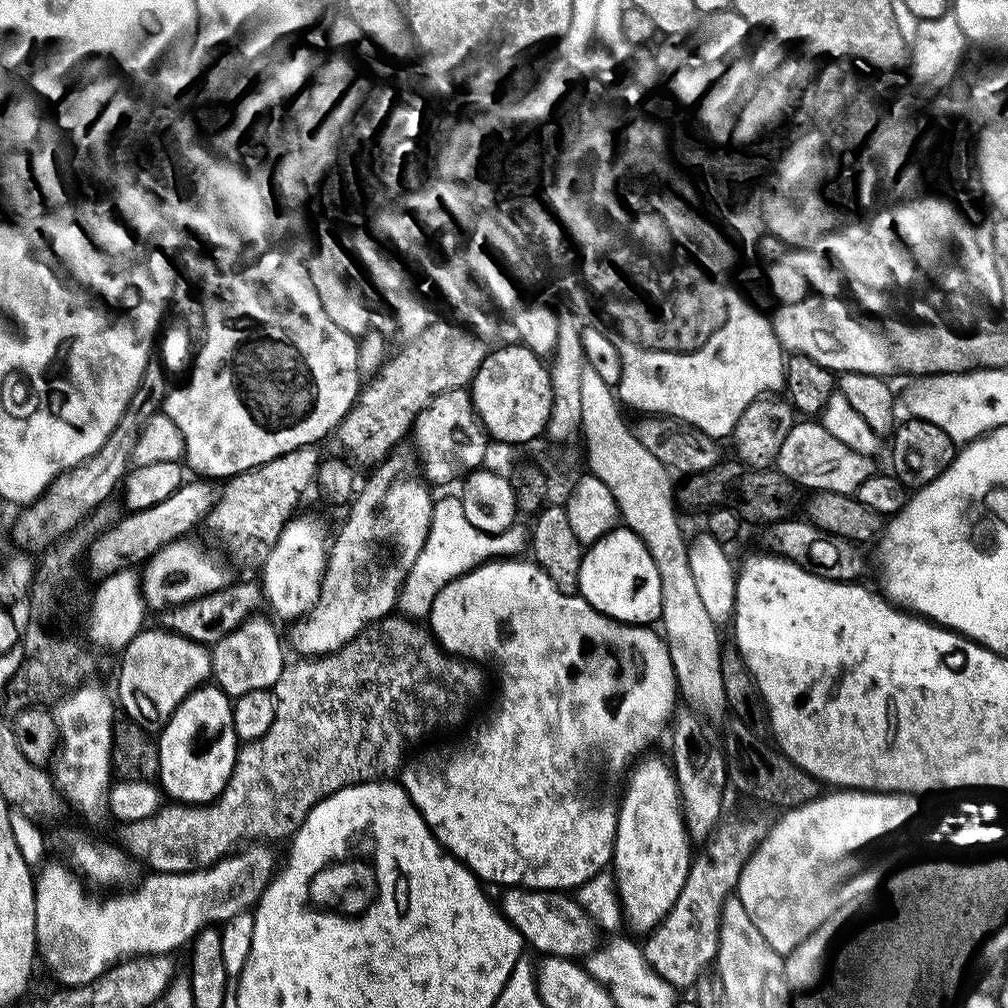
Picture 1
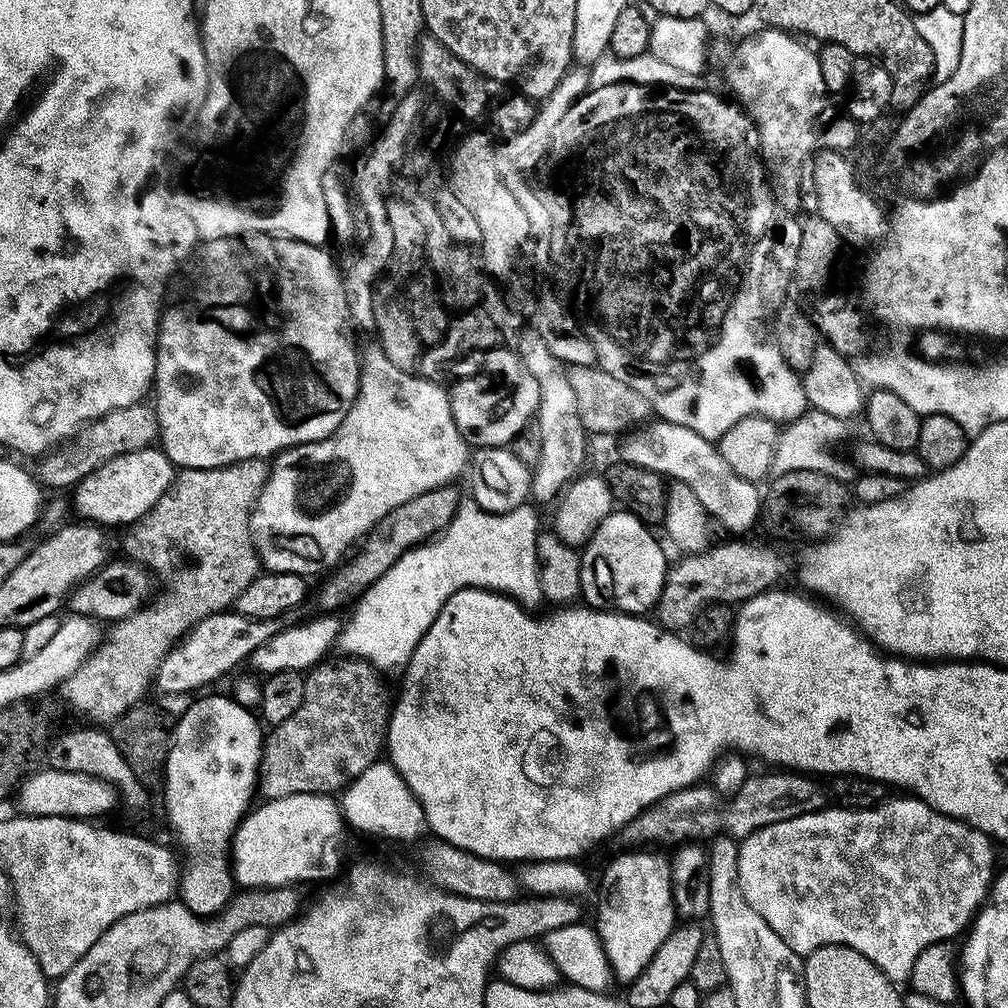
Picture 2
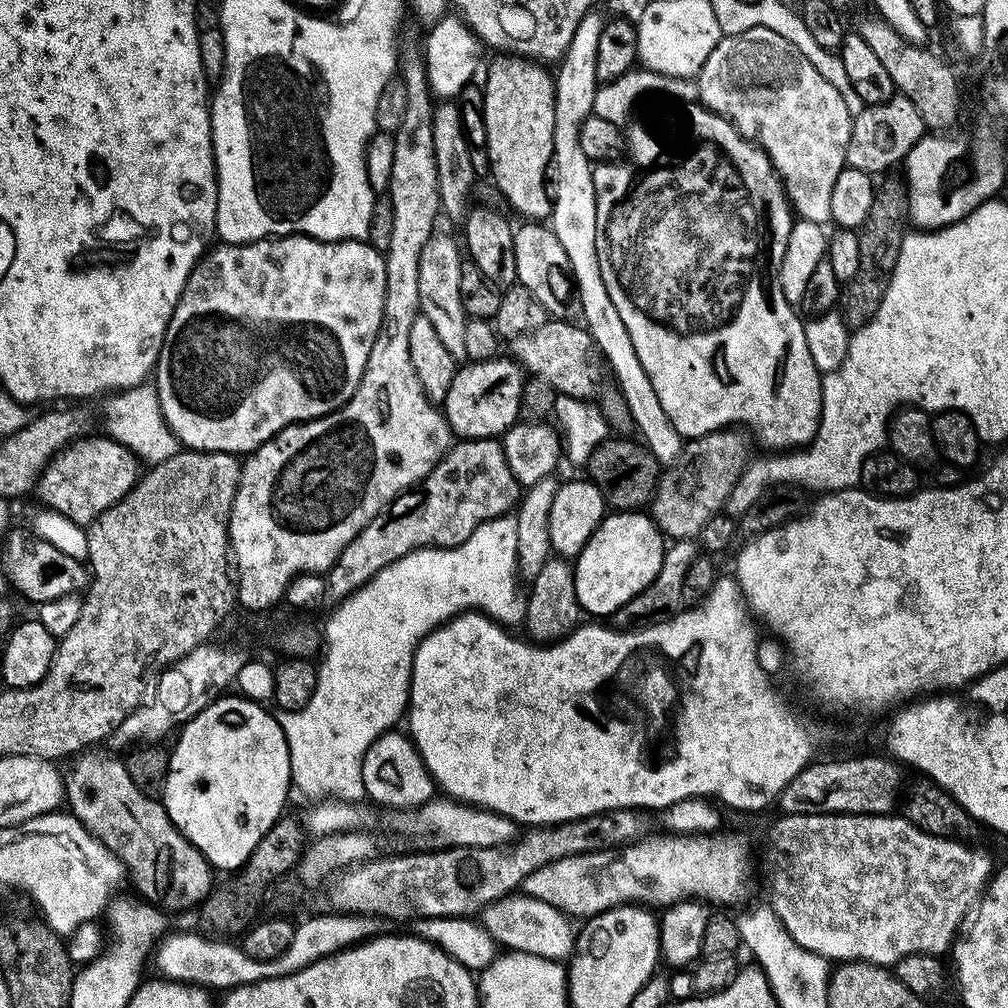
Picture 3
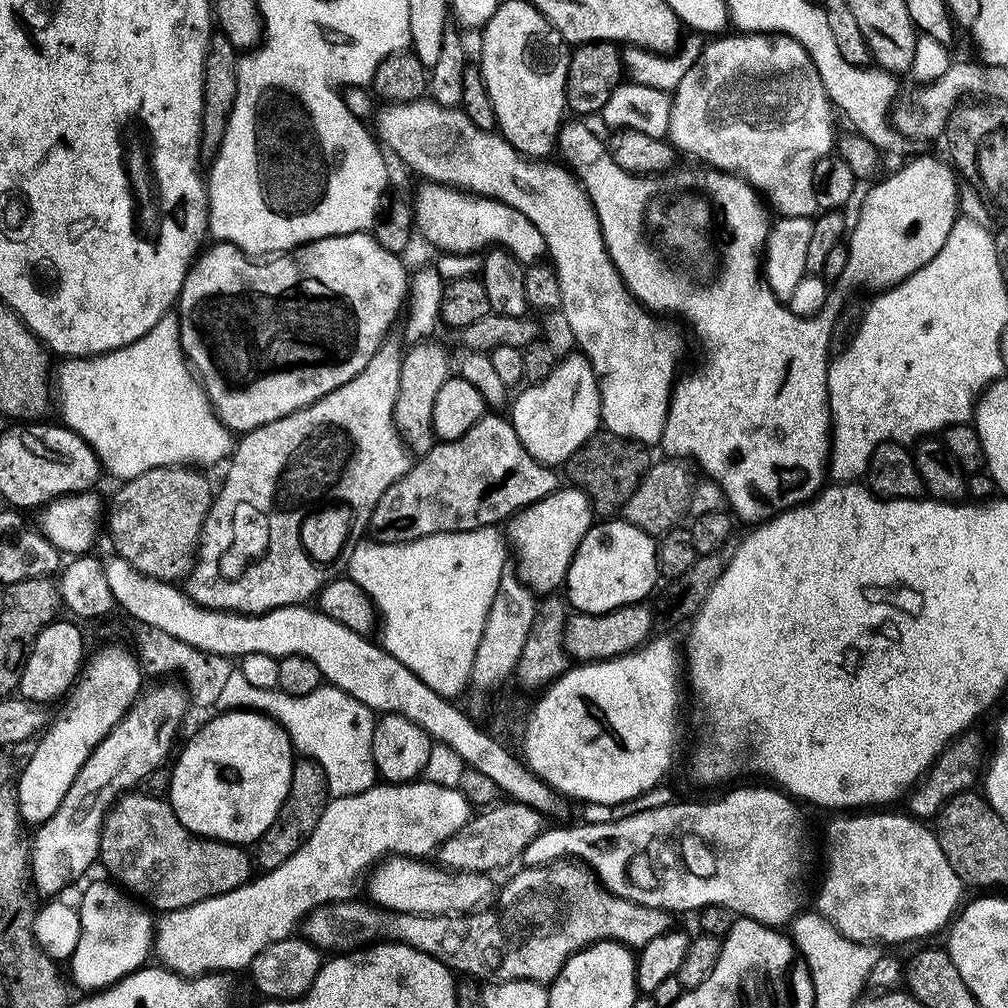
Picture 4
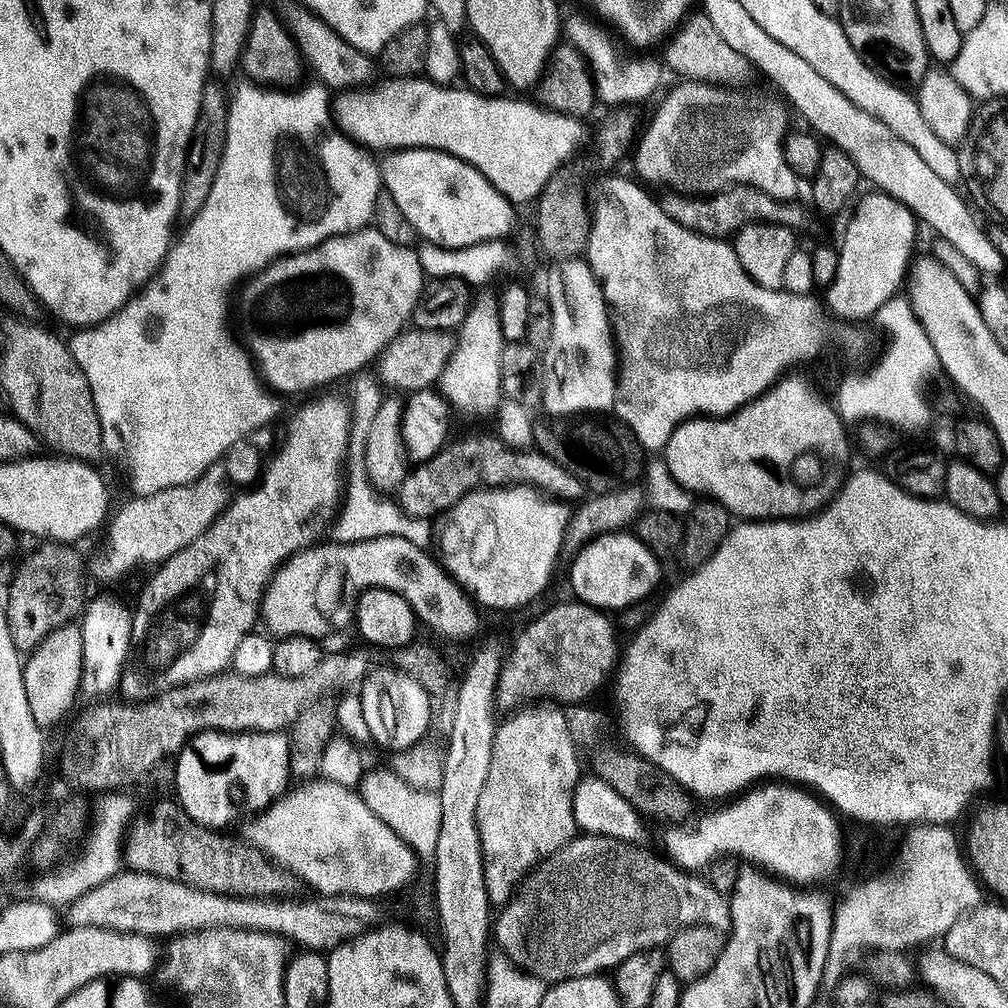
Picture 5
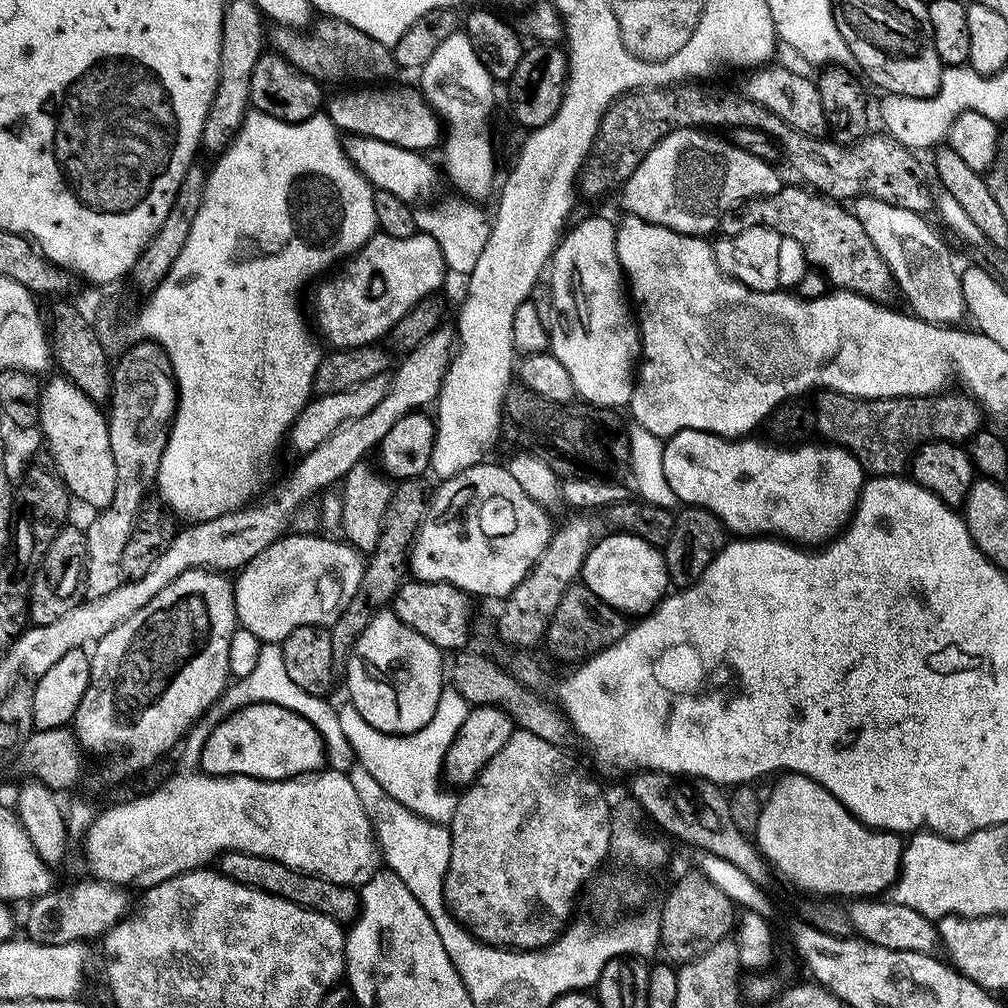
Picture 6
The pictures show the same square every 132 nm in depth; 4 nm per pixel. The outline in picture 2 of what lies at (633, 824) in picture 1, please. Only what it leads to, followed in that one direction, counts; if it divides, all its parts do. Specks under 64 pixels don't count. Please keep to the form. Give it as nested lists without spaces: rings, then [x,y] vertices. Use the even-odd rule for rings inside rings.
[[[624,850],[605,870],[608,880],[616,880],[608,897],[596,912],[594,927],[600,936],[608,964],[617,981],[630,982],[646,970],[646,962],[654,958],[654,950],[666,942],[678,917],[672,901],[672,865],[669,857],[659,856],[656,850]]]

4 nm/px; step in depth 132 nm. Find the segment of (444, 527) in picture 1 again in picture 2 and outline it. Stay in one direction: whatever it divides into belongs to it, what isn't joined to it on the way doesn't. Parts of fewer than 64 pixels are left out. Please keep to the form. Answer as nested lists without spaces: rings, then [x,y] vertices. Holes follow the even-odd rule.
[[[525,502],[509,512],[486,512],[483,508],[476,507],[475,503],[461,503],[456,515],[439,536],[416,545],[409,552],[403,552],[394,566],[390,566],[390,570],[386,570],[386,574],[378,578],[378,582],[364,589],[355,601],[357,604],[352,617],[348,624],[346,620],[338,637],[338,648],[344,651],[341,653],[358,660],[367,660],[384,674],[388,674],[391,668],[403,669],[414,654],[422,634],[426,634],[434,618],[438,618],[442,606],[463,588],[486,588],[490,592],[503,592],[524,608],[539,609],[536,607],[545,603],[540,567],[536,561],[536,540],[541,534],[542,525],[530,505],[532,504]]]

